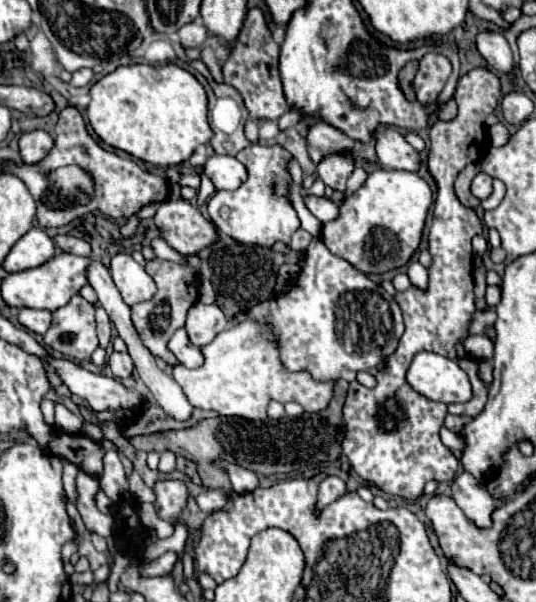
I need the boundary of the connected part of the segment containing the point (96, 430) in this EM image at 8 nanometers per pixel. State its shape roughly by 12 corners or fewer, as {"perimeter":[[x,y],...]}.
{"perimeter":[[86,420],[82,432],[102,442],[102,426]]}

